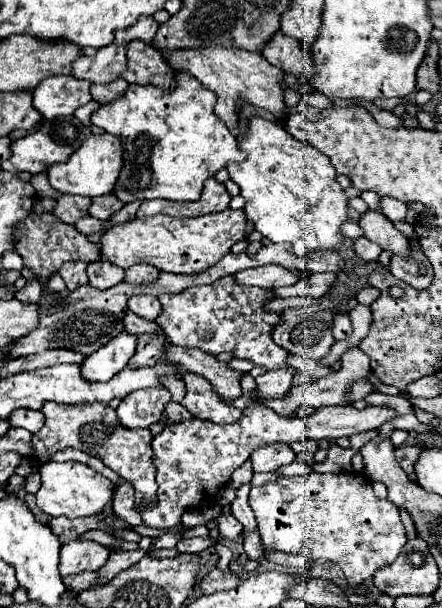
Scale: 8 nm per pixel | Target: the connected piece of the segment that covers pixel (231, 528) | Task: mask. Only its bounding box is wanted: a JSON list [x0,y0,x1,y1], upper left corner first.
[218,515,242,539]

